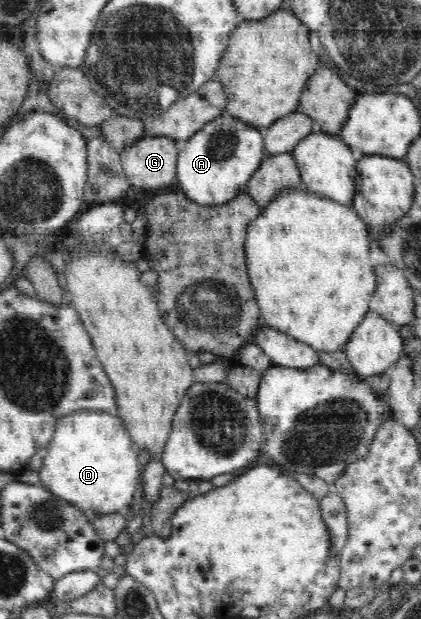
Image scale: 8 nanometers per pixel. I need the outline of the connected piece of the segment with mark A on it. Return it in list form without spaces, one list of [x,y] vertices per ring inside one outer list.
[[[227,113],[214,118],[207,125],[202,126],[199,131],[196,131],[188,140],[176,142],[178,149],[176,182],[178,182],[179,189],[184,191],[184,195],[190,201],[207,207],[231,201],[240,190],[246,190],[251,176],[264,160],[266,156],[264,143],[263,136],[256,127],[233,118]]]

